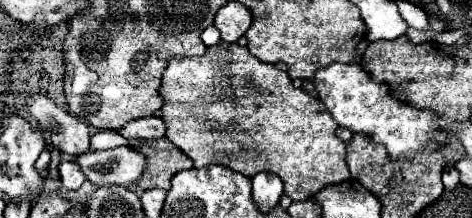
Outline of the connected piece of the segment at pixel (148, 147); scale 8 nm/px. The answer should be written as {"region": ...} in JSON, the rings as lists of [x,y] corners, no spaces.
{"region":[[[167,138],[145,140],[141,146],[135,146],[139,152],[147,156],[147,166],[143,170],[141,180],[137,182],[143,190],[149,188],[171,188],[171,178],[181,172],[193,168],[193,160],[187,158],[179,148],[175,148]]]}

